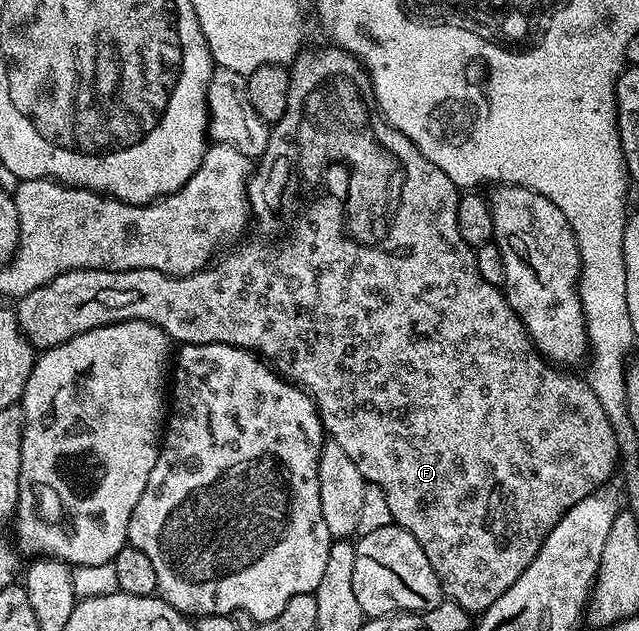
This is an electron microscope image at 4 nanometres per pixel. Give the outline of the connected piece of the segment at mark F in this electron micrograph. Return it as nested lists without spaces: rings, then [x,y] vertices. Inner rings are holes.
[[[338,47],[330,48],[319,49],[316,53],[300,52],[299,56],[295,58],[290,66],[289,103],[285,107],[285,115],[281,115],[281,119],[274,122],[267,139],[267,150],[263,152],[262,157],[258,158],[251,177],[247,180],[247,204],[251,207],[251,217],[253,220],[250,222],[249,232],[246,236],[234,248],[227,251],[232,251],[232,253],[224,252],[218,260],[208,265],[206,269],[199,269],[196,273],[190,273],[187,277],[171,277],[168,273],[153,271],[152,269],[134,269],[133,271],[78,269],[77,271],[65,271],[65,275],[57,275],[57,279],[37,287],[37,291],[29,291],[29,295],[18,298],[17,316],[19,319],[19,329],[23,332],[24,337],[35,346],[36,350],[42,351],[57,347],[85,331],[93,331],[93,327],[112,325],[118,321],[148,321],[166,331],[167,336],[175,343],[185,345],[225,343],[226,345],[236,345],[242,349],[249,349],[258,353],[264,361],[270,364],[276,373],[298,385],[300,389],[304,389],[315,400],[315,405],[319,409],[319,417],[323,421],[326,436],[338,443],[349,455],[349,459],[353,459],[353,464],[357,466],[357,471],[361,471],[361,475],[366,479],[368,486],[375,488],[376,485],[384,493],[383,501],[387,504],[388,511],[391,512],[390,520],[394,524],[400,525],[405,531],[409,531],[409,535],[413,535],[413,539],[417,539],[417,543],[421,543],[421,551],[425,551],[433,571],[439,576],[439,583],[443,587],[444,598],[457,603],[467,613],[478,615],[484,613],[494,601],[501,599],[501,595],[505,595],[505,591],[509,591],[509,587],[513,587],[513,583],[517,583],[517,579],[521,579],[521,571],[525,571],[525,567],[529,567],[529,563],[533,563],[537,551],[541,551],[541,543],[545,543],[549,531],[553,531],[553,527],[559,522],[561,515],[565,515],[565,511],[569,511],[569,507],[581,503],[581,499],[585,499],[590,493],[595,492],[596,489],[603,488],[604,485],[612,480],[611,472],[615,469],[615,460],[621,457],[621,450],[615,441],[613,427],[605,415],[605,407],[601,407],[601,403],[597,403],[597,395],[593,395],[592,386],[588,382],[586,384],[583,381],[578,381],[571,374],[574,372],[564,371],[562,368],[548,363],[543,354],[531,342],[531,336],[527,333],[527,328],[521,323],[521,319],[515,314],[511,304],[508,303],[506,293],[503,292],[500,286],[493,283],[485,283],[485,279],[481,279],[481,275],[477,271],[475,249],[467,245],[465,239],[461,239],[461,231],[457,227],[457,203],[461,196],[459,186],[453,183],[453,179],[449,179],[449,175],[445,175],[445,171],[441,171],[441,167],[429,163],[429,159],[425,159],[425,155],[421,155],[421,151],[417,149],[408,137],[403,135],[401,131],[393,128],[383,118],[378,105],[375,104],[375,92],[371,86],[371,74],[367,72],[366,67],[353,54],[347,53]]]

